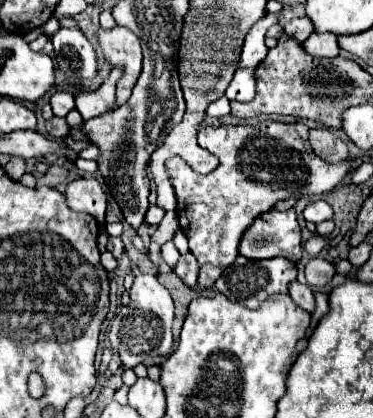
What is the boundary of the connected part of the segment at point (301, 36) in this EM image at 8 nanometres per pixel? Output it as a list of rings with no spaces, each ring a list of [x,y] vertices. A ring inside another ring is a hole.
[[[300,17],[300,19],[292,19],[284,25],[284,33],[292,35],[298,43],[304,43],[308,39],[308,35],[312,33],[312,23],[308,17]]]

